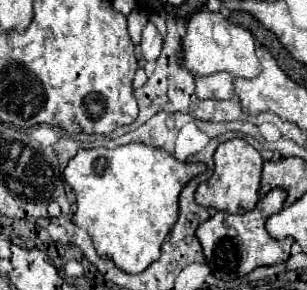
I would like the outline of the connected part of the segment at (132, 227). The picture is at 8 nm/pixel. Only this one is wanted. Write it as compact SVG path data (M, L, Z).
M128 143L116 149L82 149L70 159L64 169L64 179L76 193L76 213L72 223L86 229L94 241L100 257L108 257L126 273L142 273L150 263L160 257L160 247L178 219L178 195L184 185L198 173L204 173L204 163L180 163L164 149L148 147L142 143Z

